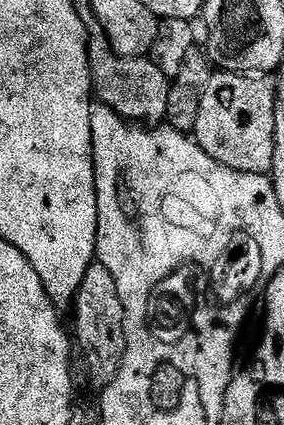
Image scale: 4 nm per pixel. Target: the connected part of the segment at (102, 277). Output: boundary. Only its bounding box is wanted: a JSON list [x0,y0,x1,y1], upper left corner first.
[71,263,124,387]

